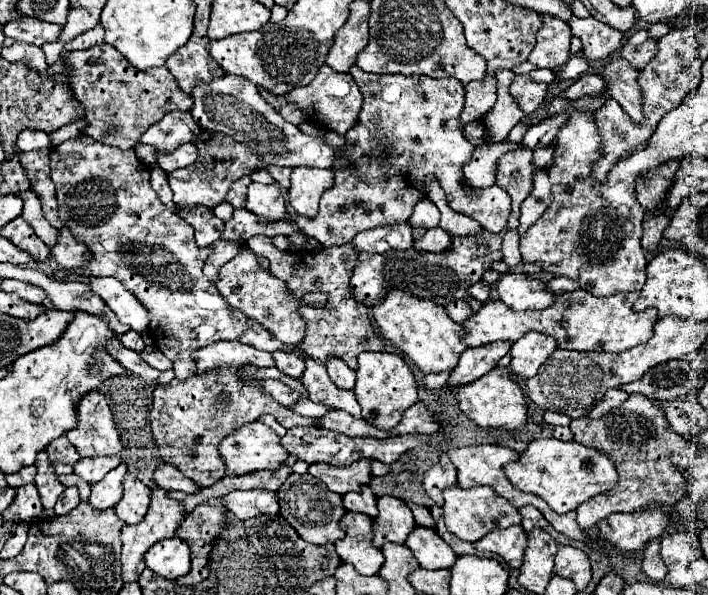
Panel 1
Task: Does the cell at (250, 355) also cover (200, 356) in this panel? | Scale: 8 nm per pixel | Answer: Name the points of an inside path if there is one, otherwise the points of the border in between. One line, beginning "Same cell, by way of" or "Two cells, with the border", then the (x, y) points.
Same cell, by way of (225, 358)

